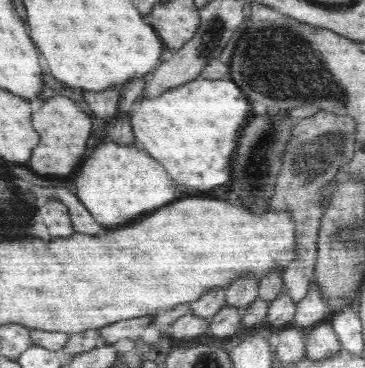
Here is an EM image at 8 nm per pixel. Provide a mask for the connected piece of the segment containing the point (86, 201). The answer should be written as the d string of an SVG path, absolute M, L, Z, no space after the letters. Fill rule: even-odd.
M107 140L96 145L93 154L83 160L70 179L72 189L93 218L111 228L127 224L125 220L145 216L147 212L157 210L155 206L171 204L177 198L175 190L179 190L163 164L149 153L137 149L136 145Z

